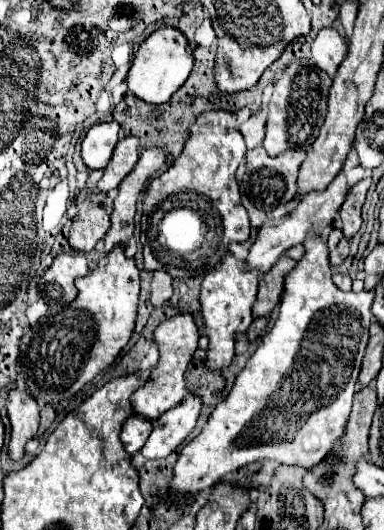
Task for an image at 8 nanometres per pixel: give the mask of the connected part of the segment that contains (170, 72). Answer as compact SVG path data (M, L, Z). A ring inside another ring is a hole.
M160 26L136 50L126 82L128 82L128 90L134 96L142 98L144 102L164 104L186 82L192 70L194 70L194 56L186 36L174 26Z

